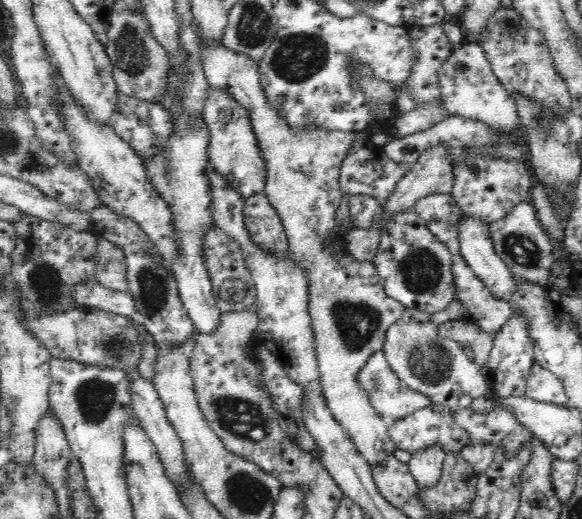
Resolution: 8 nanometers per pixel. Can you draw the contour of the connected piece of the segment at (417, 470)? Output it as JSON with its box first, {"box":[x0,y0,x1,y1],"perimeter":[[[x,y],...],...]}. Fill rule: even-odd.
{"box":[408,444,446,489],"perimeter":[[[439,444],[430,445],[411,454],[408,468],[420,489],[438,484],[446,453]]]}

